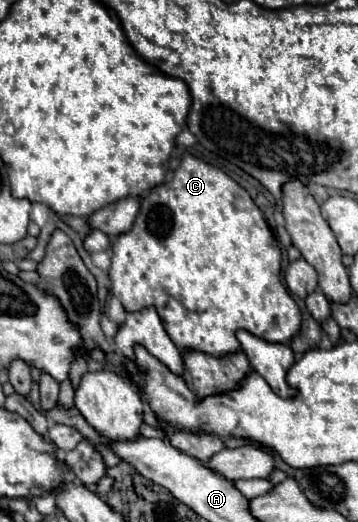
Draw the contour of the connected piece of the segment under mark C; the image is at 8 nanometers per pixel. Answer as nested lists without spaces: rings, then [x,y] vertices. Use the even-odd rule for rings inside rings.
[[[186,153],[180,161],[180,167],[174,171],[174,177],[170,183],[164,183],[156,189],[152,189],[148,193],[148,197],[142,199],[142,207],[140,207],[140,213],[132,225],[132,229],[128,233],[122,233],[120,237],[116,237],[116,241],[112,243],[110,247],[110,253],[112,253],[112,269],[110,269],[110,283],[112,283],[112,293],[114,297],[120,299],[122,307],[128,311],[128,313],[134,313],[134,311],[142,311],[146,307],[154,307],[156,313],[160,315],[160,319],[164,321],[164,329],[168,331],[168,335],[172,337],[174,345],[180,349],[180,351],[188,351],[188,349],[196,349],[196,351],[202,351],[202,353],[208,353],[208,355],[214,355],[214,357],[226,357],[228,353],[236,353],[240,349],[240,343],[236,339],[236,331],[238,329],[244,329],[268,343],[290,343],[292,337],[300,331],[300,325],[302,325],[302,315],[300,315],[300,309],[296,305],[296,301],[290,297],[288,289],[283,285],[282,279],[280,279],[280,247],[278,247],[278,241],[275,236],[272,235],[262,211],[256,207],[256,203],[252,201],[252,197],[236,183],[232,181],[224,171],[208,165],[206,161]]]

